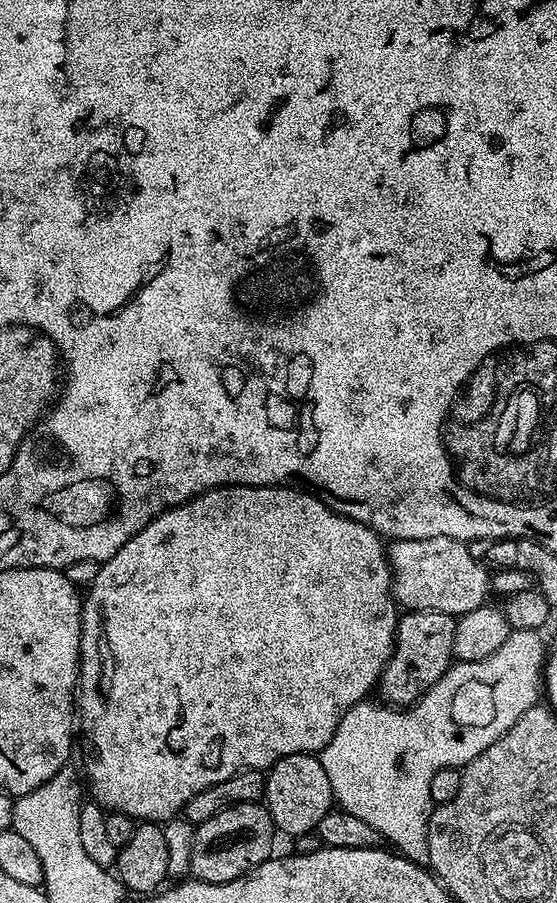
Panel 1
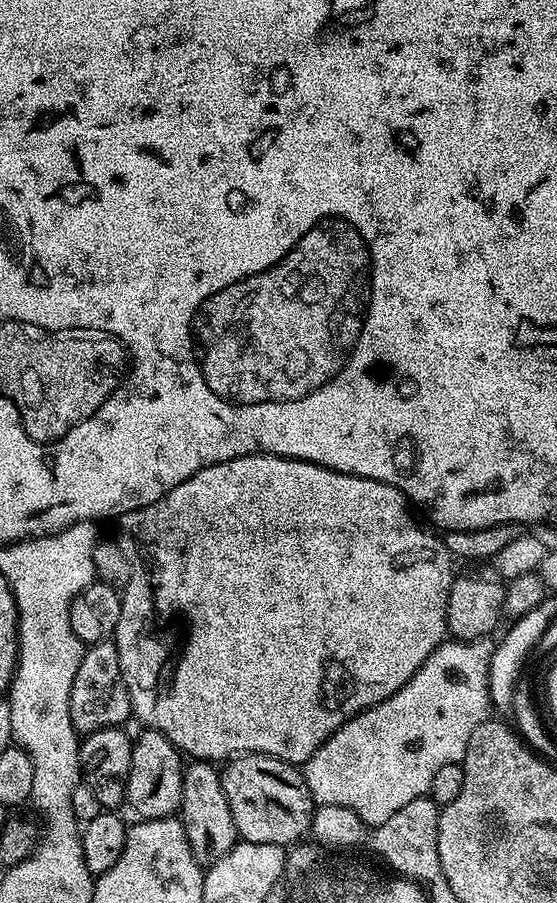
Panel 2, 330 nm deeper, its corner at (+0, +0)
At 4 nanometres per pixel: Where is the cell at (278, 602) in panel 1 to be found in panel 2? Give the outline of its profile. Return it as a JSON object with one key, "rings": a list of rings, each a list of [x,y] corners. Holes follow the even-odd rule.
{"rings":[[[257,454],[254,456],[239,456],[233,460],[210,466],[206,470],[198,470],[198,474],[194,474],[190,478],[186,478],[186,482],[174,486],[174,490],[170,490],[165,496],[158,498],[158,502],[119,517],[120,536],[118,536],[118,543],[122,550],[131,557],[133,574],[130,575],[128,582],[122,588],[121,617],[118,618],[114,631],[114,641],[121,662],[122,678],[125,679],[126,690],[129,691],[129,698],[132,703],[131,715],[135,719],[140,719],[141,725],[158,729],[185,757],[192,756],[188,758],[196,762],[227,762],[238,756],[255,754],[258,756],[273,756],[279,760],[284,760],[288,764],[302,766],[351,716],[356,716],[359,712],[364,711],[365,708],[371,708],[374,704],[380,704],[396,693],[428,661],[429,654],[439,644],[443,644],[449,635],[448,593],[452,590],[454,579],[454,573],[452,573],[454,558],[446,550],[443,539],[435,531],[432,531],[433,533],[427,532],[412,517],[411,511],[413,512],[413,509],[410,507],[409,501],[405,500],[402,493],[389,484],[383,484],[370,478],[362,478],[361,476],[342,474],[329,468],[323,468],[321,464],[311,464],[305,460],[290,460],[286,456]]]}

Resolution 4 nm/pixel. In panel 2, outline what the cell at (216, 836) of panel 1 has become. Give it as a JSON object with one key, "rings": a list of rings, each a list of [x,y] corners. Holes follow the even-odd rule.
{"rings":[[[192,762],[185,767],[178,816],[184,821],[190,850],[201,866],[217,864],[238,842],[234,814],[230,814],[230,802],[226,802],[226,790],[222,790],[220,772],[215,763]]]}

